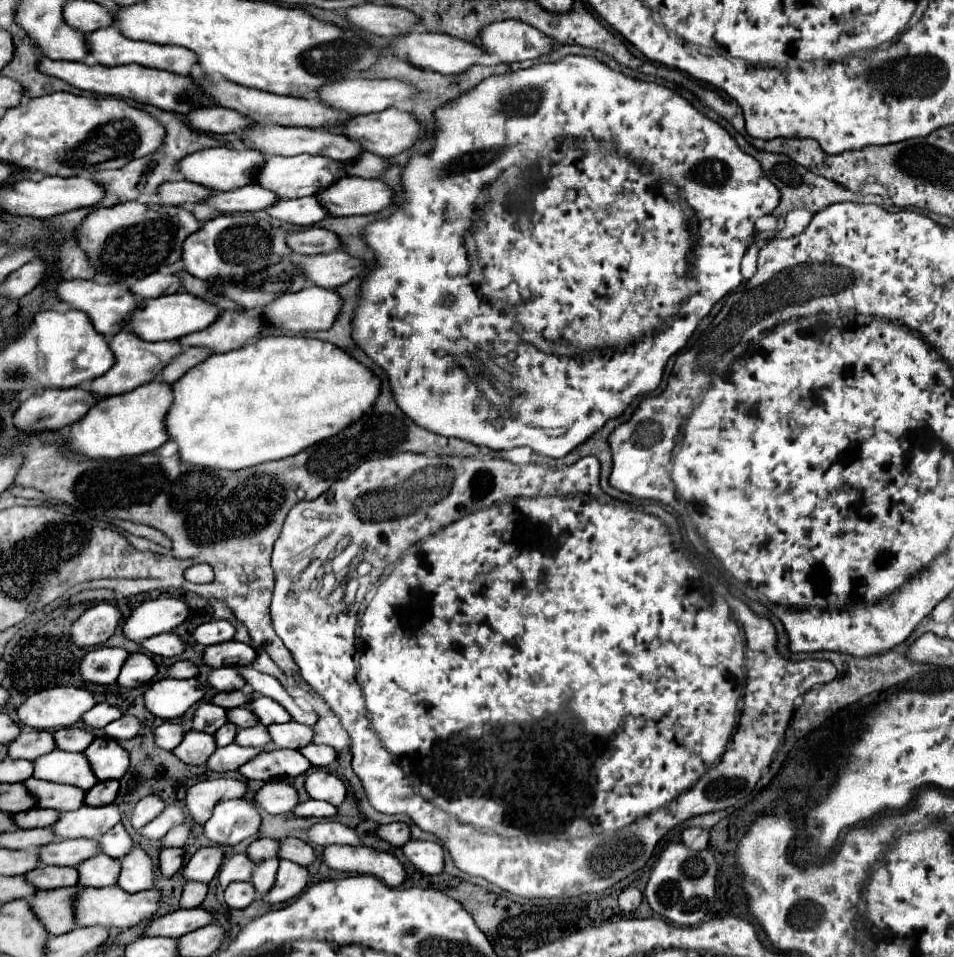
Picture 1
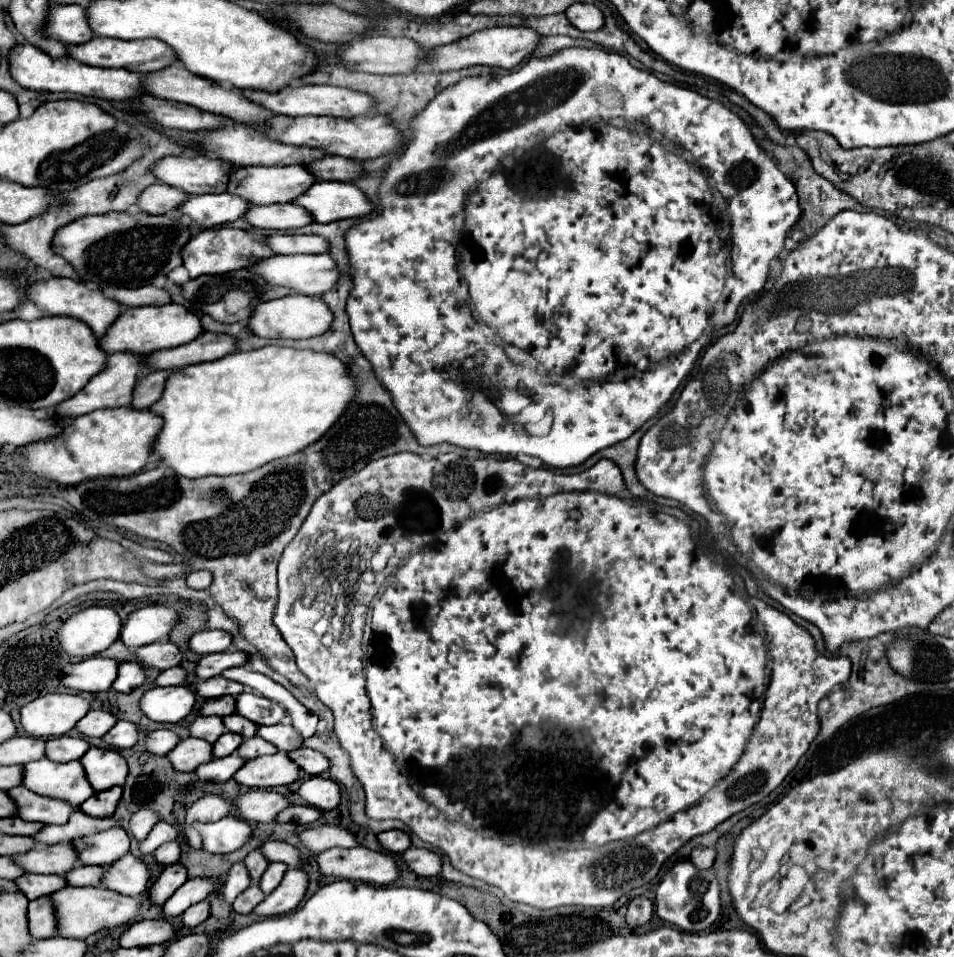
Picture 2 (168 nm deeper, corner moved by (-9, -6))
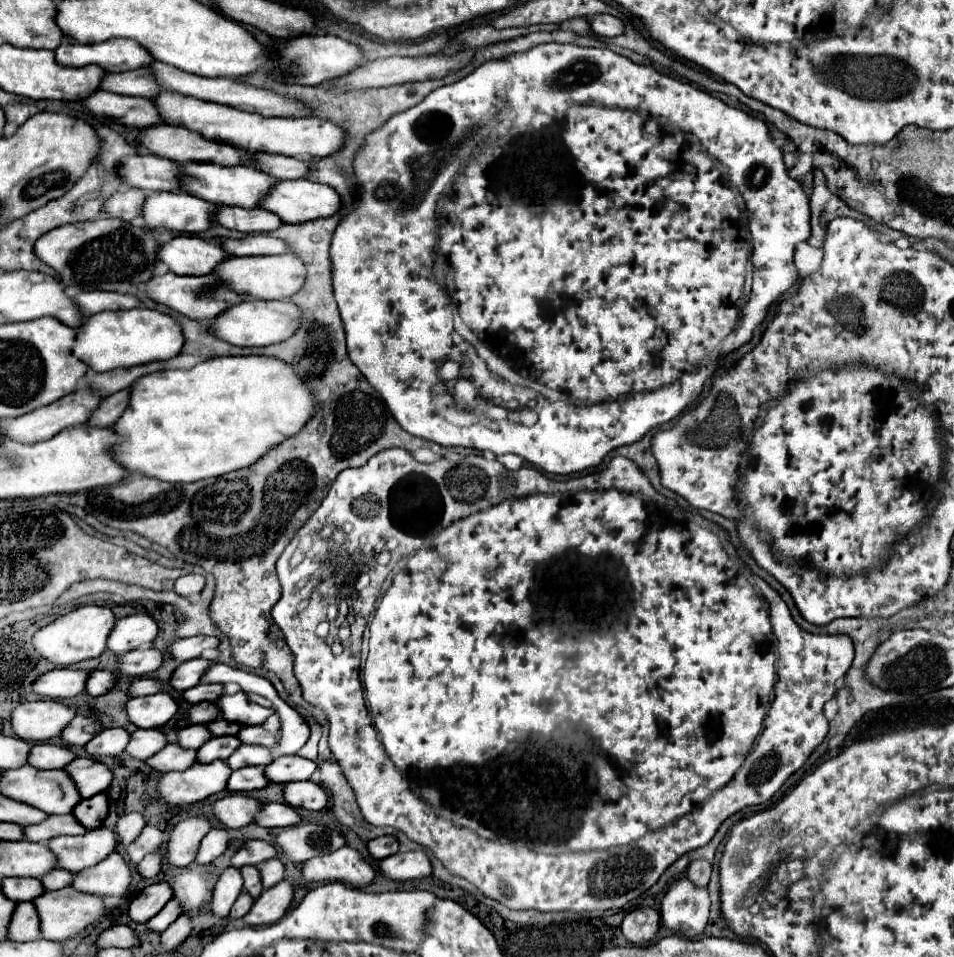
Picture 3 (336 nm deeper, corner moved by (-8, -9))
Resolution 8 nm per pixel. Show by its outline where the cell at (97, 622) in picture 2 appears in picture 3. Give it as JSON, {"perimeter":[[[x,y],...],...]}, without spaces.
{"perimeter":[[[84,605],[84,607],[78,607],[78,609],[58,617],[56,621],[48,623],[46,627],[38,629],[32,637],[32,645],[38,651],[38,655],[44,657],[46,661],[50,661],[58,667],[68,667],[72,663],[78,663],[84,659],[100,657],[106,649],[106,639],[108,639],[108,633],[112,631],[114,623],[116,623],[116,617],[108,607]]]}

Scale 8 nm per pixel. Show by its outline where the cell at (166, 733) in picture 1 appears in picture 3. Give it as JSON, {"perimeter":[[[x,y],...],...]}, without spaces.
{"perimeter":[[[136,729],[130,735],[126,753],[134,759],[144,761],[144,759],[152,757],[156,751],[160,751],[164,745],[166,745],[166,737],[158,729]]]}

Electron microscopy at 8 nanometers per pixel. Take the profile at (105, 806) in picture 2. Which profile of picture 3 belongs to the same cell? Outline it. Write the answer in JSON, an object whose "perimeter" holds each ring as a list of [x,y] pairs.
{"perimeter":[[[98,793],[90,799],[82,799],[74,809],[72,815],[78,819],[80,825],[84,825],[86,829],[90,827],[100,827],[102,821],[108,815],[108,799],[104,793]]]}

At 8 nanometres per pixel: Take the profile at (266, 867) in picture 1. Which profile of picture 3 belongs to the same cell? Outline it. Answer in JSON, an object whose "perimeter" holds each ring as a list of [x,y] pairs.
{"perimeter":[[[278,857],[260,863],[258,865],[258,871],[260,871],[260,877],[262,877],[264,889],[274,887],[276,883],[280,883],[284,879],[284,863]]]}

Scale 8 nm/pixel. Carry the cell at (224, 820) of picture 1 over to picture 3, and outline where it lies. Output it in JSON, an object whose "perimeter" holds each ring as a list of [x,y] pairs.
{"perimeter":[[[214,827],[210,829],[202,843],[200,843],[200,849],[196,853],[196,863],[200,865],[208,865],[212,863],[216,857],[220,857],[228,847],[228,833],[226,829],[220,829],[220,827]]]}

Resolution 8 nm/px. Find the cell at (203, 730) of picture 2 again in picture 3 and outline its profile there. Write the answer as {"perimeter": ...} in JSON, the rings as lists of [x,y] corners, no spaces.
{"perimeter":[[[188,725],[184,729],[178,731],[178,745],[184,749],[200,749],[208,739],[210,739],[210,731],[206,729],[206,725]]]}

